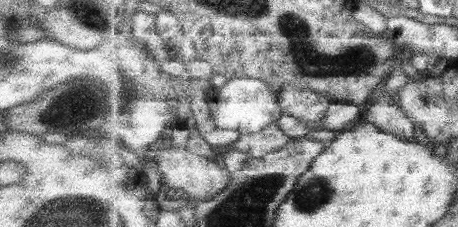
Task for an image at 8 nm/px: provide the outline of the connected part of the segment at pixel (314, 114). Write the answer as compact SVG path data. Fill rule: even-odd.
M287 84L279 92L279 103L284 115L294 116L305 123L307 130L318 129L318 124L333 103L320 91Z

